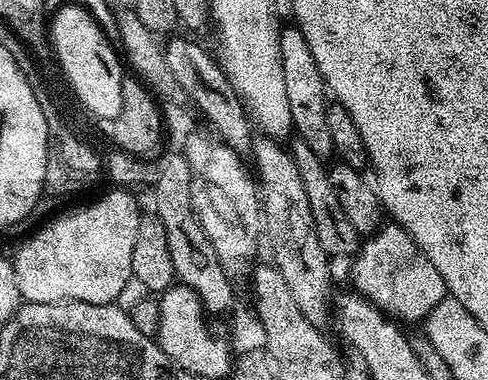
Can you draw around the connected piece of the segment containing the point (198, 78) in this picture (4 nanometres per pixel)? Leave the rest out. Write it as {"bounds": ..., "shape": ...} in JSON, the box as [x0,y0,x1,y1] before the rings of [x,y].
{"bounds":[164,41,256,158],"shape":[[[194,41],[165,42],[164,54],[168,71],[174,76],[173,84],[182,88],[187,94],[182,93],[190,101],[192,99],[198,104],[198,109],[206,116],[207,123],[218,132],[217,140],[228,146],[238,157],[249,158],[256,133],[245,105],[238,98],[230,80],[226,78],[221,64],[211,54],[210,58]]]}

